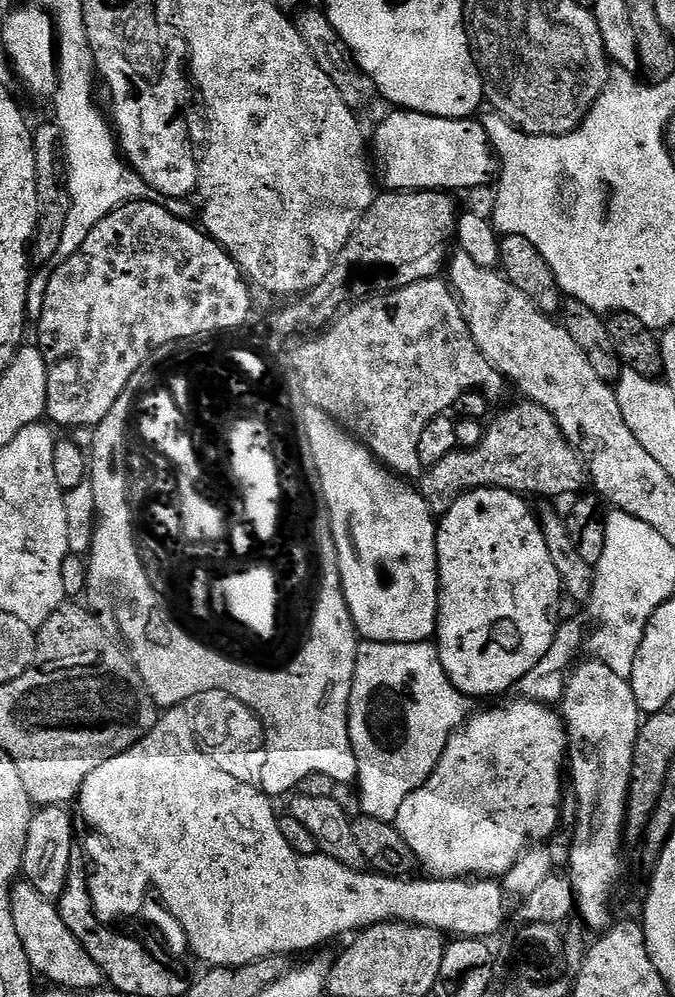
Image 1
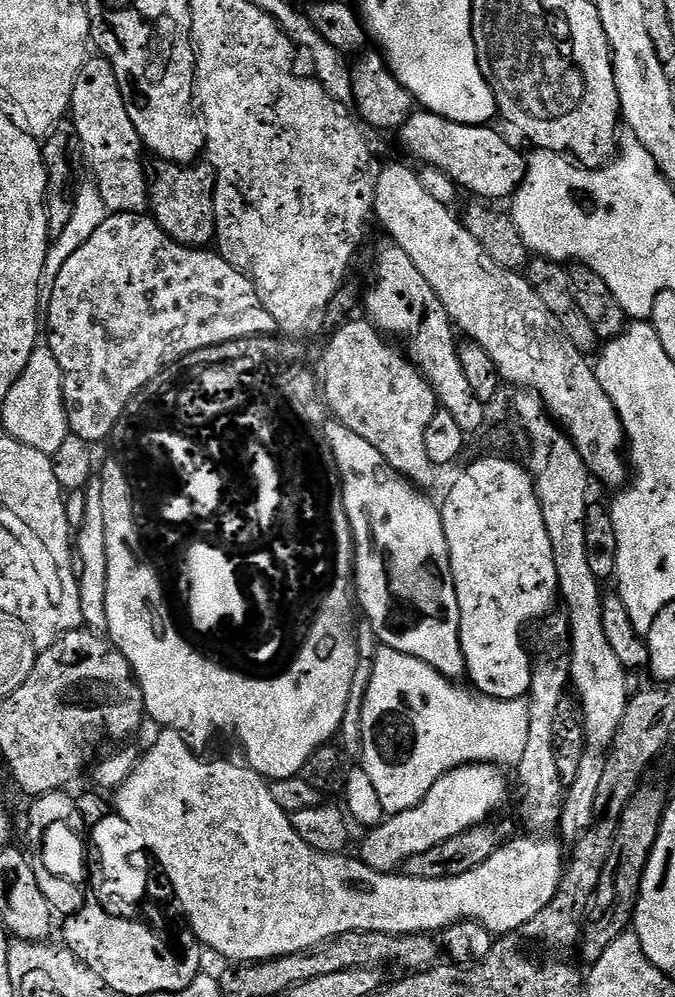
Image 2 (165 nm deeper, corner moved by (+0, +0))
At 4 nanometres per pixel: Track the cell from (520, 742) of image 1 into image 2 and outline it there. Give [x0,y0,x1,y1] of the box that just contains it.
[359,764,508,874]

